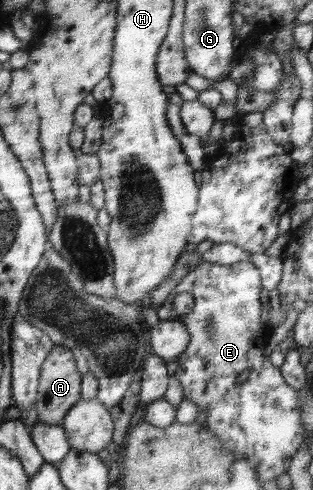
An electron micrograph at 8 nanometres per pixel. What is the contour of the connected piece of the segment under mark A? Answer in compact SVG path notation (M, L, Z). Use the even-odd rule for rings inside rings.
M55 344L42 363L35 403L39 414L38 422L59 426L65 423L67 412L82 400L82 376L76 368L73 350Z

